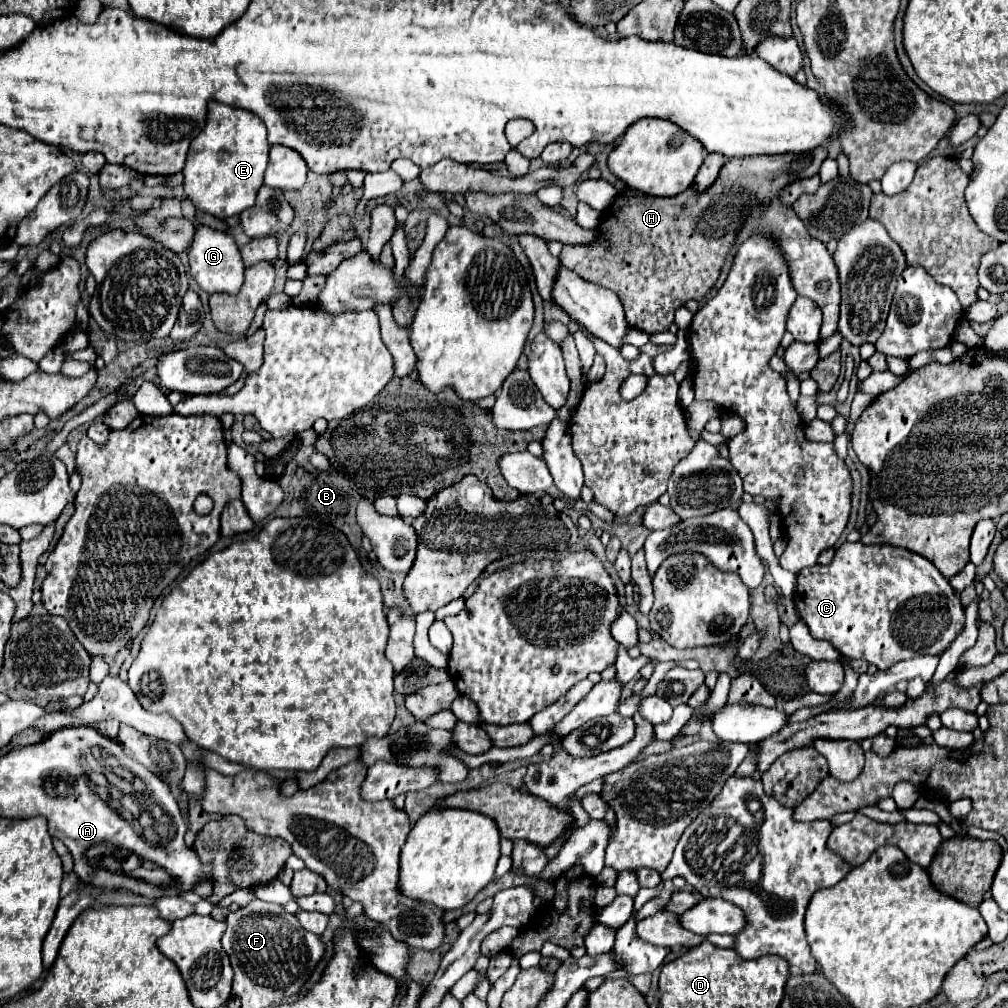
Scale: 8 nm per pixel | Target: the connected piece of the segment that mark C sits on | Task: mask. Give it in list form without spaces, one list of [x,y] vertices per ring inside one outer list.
[[[842,543],[836,549],[830,565],[816,563],[810,569],[798,573],[796,585],[796,609],[802,621],[808,625],[810,635],[832,643],[844,657],[866,659],[878,669],[890,669],[902,659],[916,655],[938,655],[948,649],[954,637],[964,627],[964,607],[958,593],[950,587],[948,579],[926,557],[892,547],[892,545],[864,545]]]

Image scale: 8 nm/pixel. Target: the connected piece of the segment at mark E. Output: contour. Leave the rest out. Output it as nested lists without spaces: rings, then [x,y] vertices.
[[[212,101],[208,107],[206,127],[190,143],[186,167],[182,171],[186,197],[196,209],[218,219],[240,215],[244,209],[254,205],[258,189],[264,185],[268,151],[266,127],[256,115]]]

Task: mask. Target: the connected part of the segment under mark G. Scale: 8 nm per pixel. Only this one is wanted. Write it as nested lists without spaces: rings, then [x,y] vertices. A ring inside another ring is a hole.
[[[200,225],[188,249],[188,263],[190,263],[192,277],[208,295],[214,295],[214,293],[236,295],[244,283],[244,263],[234,239],[228,233]]]

